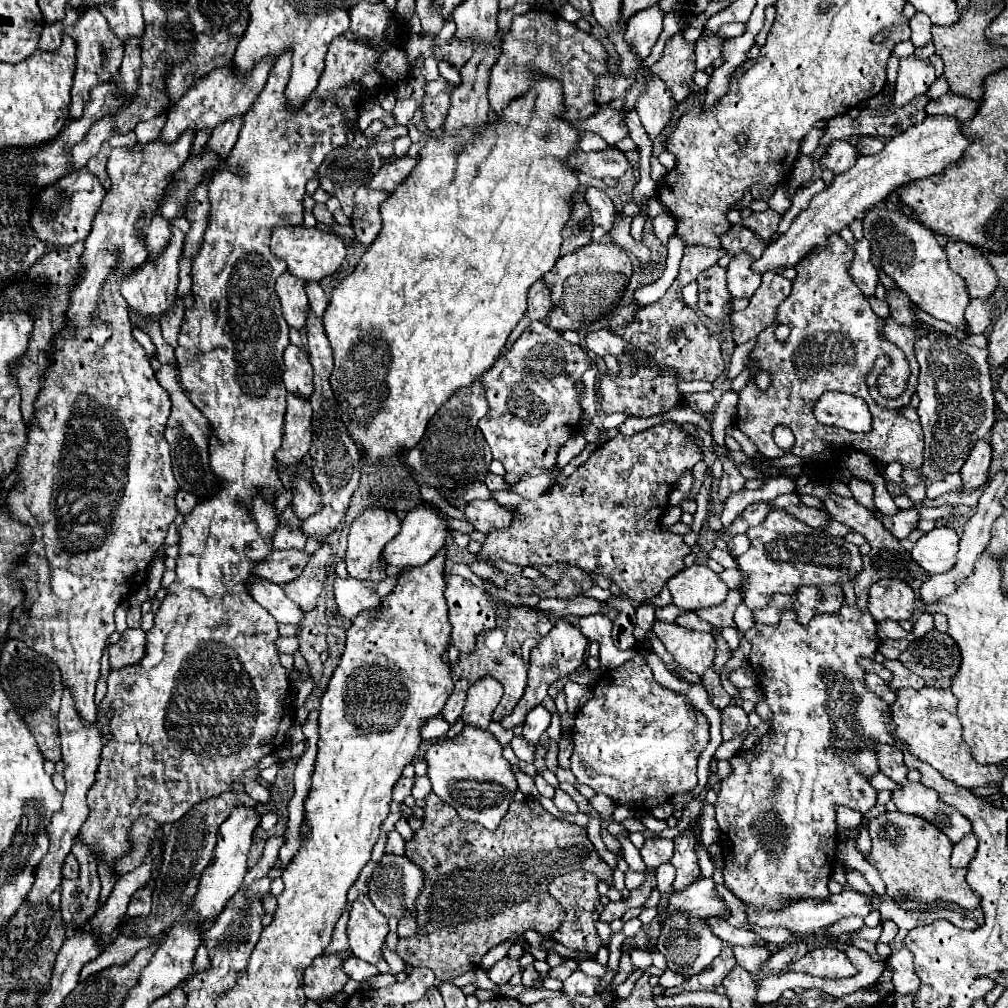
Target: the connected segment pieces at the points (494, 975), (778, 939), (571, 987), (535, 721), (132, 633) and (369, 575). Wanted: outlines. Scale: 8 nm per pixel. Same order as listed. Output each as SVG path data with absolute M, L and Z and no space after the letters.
M504 957L504 959L500 959L500 961L488 971L488 977L490 977L490 981L494 981L496 985L504 985L504 983L508 983L508 979L510 979L516 971L520 971L518 961L516 961L516 959L510 959L510 957Z
M752 924L749 929L758 933L762 939L773 946L782 945L791 936L791 933L783 927L762 928Z
M574 971L566 981L564 981L564 991L574 997L574 995L586 995L594 997L594 993L600 987L600 977L588 977L582 971Z
M542 705L534 707L534 709L528 713L526 721L524 721L522 737L524 737L530 745L538 745L540 735L542 735L542 733L548 729L548 725L550 725L550 719L552 719L552 715L550 715Z
M126 629L118 643L108 647L110 667L120 669L124 665L137 663L146 650L146 633L142 629Z
M374 507L364 511L350 527L348 533L348 549L344 555L346 561L346 569L354 579L362 579L362 581L382 581L382 577L388 577L386 571L386 561L382 561L382 551L386 547L386 543L390 539L394 539L400 533L400 521L394 513L382 509L382 507Z

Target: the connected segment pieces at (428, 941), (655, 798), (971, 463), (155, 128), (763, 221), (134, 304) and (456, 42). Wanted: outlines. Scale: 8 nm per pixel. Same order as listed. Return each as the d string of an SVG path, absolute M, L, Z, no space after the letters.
M432 791L424 797L424 801L422 827L414 831L414 839L406 843L406 857L424 869L424 889L416 901L420 935L400 937L398 955L414 967L432 969L442 981L450 981L452 977L472 971L492 947L504 943L512 935L524 935L528 929L534 929L542 937L552 937L554 929L562 923L562 907L548 893L548 877L584 869L598 875L598 879L606 881L608 887L614 885L612 869L598 855L586 835L586 829L556 819L536 799L524 799L520 803L512 801L496 831L482 829L478 823L462 821L458 813Z
M640 655L604 673L592 693L592 699L576 713L572 729L574 753L570 757L570 771L580 783L590 785L596 793L608 795L616 805L634 807L634 811L650 811L670 801L672 795L696 787L696 763L710 739L708 719L686 697L658 685L652 669Z
M978 441L976 447L972 449L968 461L960 469L962 487L956 489L956 493L966 493L966 491L974 491L974 489L982 487L984 481L986 481L986 477L988 477L990 459L992 459L990 445L986 441Z
M164 115L162 117L156 117L156 119L150 119L150 121L142 121L136 125L134 133L138 137L138 143L140 145L148 145L150 141L156 141L160 131L164 127Z
M766 209L762 213L752 213L750 217L742 218L741 224L746 225L750 231L754 231L760 239L764 239L766 243L770 241L770 237L776 233L778 229L778 223L780 223L780 217L776 211L772 209Z
M174 227L172 235L170 235L170 245L158 253L158 259L150 261L146 259L142 267L138 267L134 273L130 273L130 277L124 277L122 281L122 295L128 301L128 307L136 309L142 315L160 315L164 309L174 305L174 297L176 297L176 285L178 285L178 259L182 255L182 243L184 243L184 233Z
M452 39L448 45L442 45L442 47L432 47L432 53L438 57L438 59L450 59L456 67L462 67L470 57L472 57L472 47L470 47L470 41L460 41L460 39Z

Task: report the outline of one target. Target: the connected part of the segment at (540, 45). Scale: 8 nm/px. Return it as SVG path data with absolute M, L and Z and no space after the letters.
M530 9L524 15L514 17L512 29L502 43L502 55L490 73L488 101L490 107L502 115L510 101L524 97L536 77L558 79L564 89L564 113L566 121L586 119L594 115L600 105L594 101L594 89L600 75L612 75L610 53L590 33L578 29L576 23L566 21L562 15L540 15L540 9Z

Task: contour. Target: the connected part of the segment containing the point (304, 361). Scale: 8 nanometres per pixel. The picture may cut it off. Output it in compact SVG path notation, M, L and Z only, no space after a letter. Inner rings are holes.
M288 345L284 351L284 365L286 365L286 373L284 373L286 389L296 395L310 397L314 391L314 385L312 385L314 369L310 365L308 351L296 345Z

